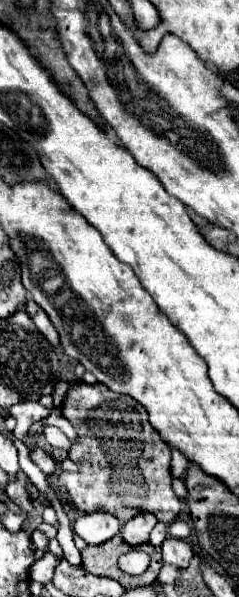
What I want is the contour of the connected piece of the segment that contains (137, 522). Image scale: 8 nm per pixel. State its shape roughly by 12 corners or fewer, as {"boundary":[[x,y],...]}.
{"boundary":[[140,513],[122,525],[120,537],[132,547],[148,543],[156,519]]}

